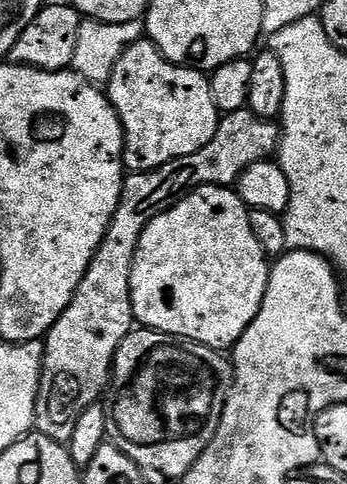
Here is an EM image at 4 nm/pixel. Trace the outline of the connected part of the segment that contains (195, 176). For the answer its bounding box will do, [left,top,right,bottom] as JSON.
[35,109,281,444]

